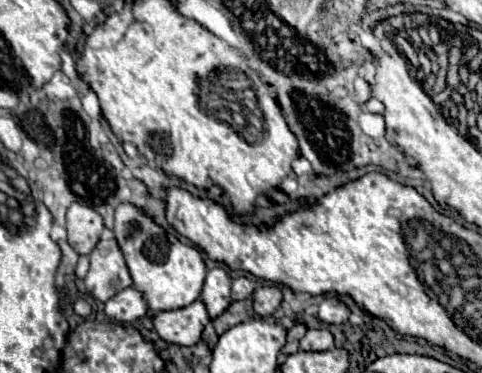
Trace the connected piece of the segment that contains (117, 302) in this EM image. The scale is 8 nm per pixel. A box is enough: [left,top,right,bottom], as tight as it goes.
[104,287,148,323]

